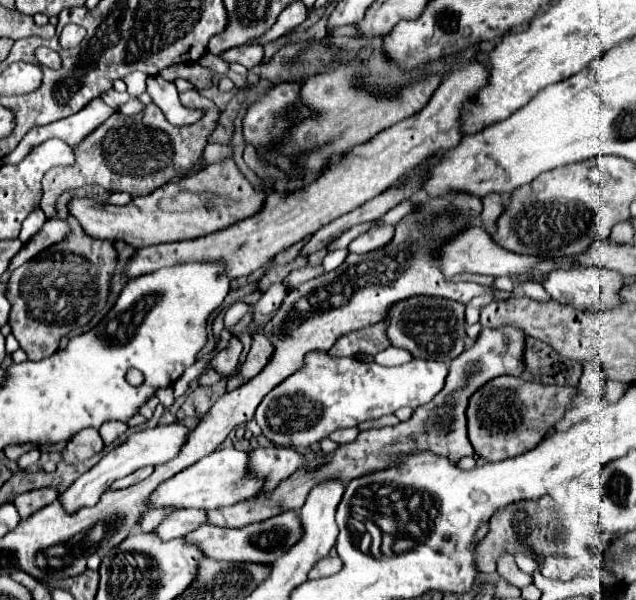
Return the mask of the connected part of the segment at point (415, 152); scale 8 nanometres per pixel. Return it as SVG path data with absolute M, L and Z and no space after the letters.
M474 61L472 65L458 69L456 73L452 73L442 81L442 85L434 91L432 99L420 113L380 131L370 141L356 145L340 161L330 163L314 181L308 181L302 187L292 187L290 193L286 195L270 191L266 195L266 203L260 213L240 223L234 223L222 231L210 233L200 239L160 243L160 245L136 249L132 261L124 269L124 275L128 279L136 279L138 275L148 275L162 267L174 267L180 263L194 263L194 261L224 263L228 279L252 275L254 271L268 265L278 253L282 253L290 245L310 237L320 227L324 227L326 223L334 221L344 213L350 213L358 205L364 205L374 195L384 193L384 189L388 189L406 171L416 167L422 159L432 157L442 149L450 149L458 145L458 141L462 139L458 129L460 109L464 101L474 97L476 91L486 85L486 77L488 77L486 69L480 61Z

